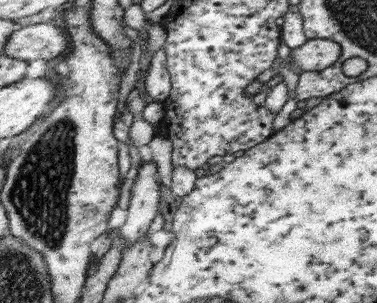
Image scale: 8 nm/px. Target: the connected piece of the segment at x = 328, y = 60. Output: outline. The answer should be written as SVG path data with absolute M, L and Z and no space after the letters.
M314 38L308 39L301 48L292 50L291 61L297 65L299 75L305 71L322 71L333 67L341 56L342 46L338 42L326 38Z

